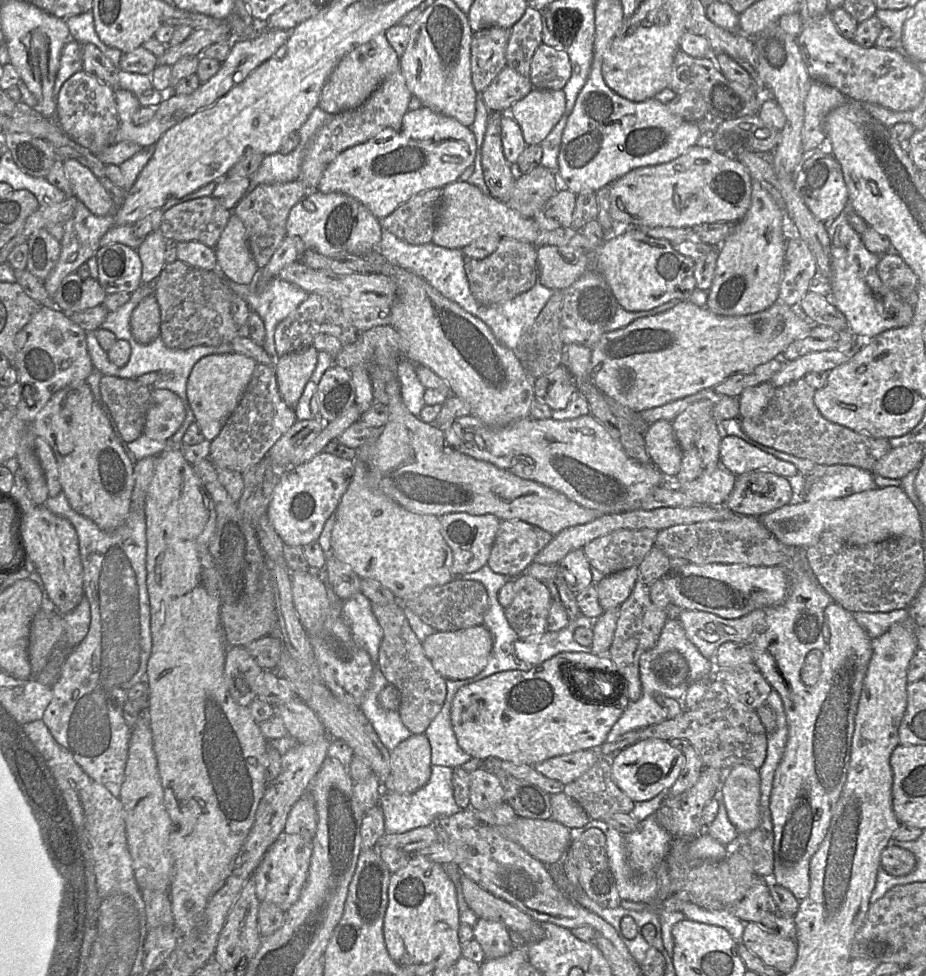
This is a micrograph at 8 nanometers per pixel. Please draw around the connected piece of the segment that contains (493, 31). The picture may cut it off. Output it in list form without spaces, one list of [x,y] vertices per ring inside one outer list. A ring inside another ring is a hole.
[[[489,27],[473,33],[471,44],[472,83],[482,93],[506,67],[510,30]]]

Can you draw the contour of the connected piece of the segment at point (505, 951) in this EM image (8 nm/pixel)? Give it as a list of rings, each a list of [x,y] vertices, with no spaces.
[[[479,919],[473,927],[474,940],[482,947],[486,960],[507,956],[515,948],[511,932],[503,924]]]

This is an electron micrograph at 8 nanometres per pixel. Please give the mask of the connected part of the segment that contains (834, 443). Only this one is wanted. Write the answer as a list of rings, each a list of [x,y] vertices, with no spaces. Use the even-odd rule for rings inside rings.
[[[803,378],[776,388],[757,419],[740,418],[741,429],[755,442],[818,465],[851,465],[871,472],[875,463],[890,451],[889,440],[860,434],[828,421],[816,408],[814,394],[815,389]]]

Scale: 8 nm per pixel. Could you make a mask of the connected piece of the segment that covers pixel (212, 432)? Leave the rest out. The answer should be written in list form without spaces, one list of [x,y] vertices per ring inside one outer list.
[[[232,352],[212,354],[200,359],[187,382],[187,397],[205,439],[215,439],[241,401],[252,378],[257,362],[243,354]]]

